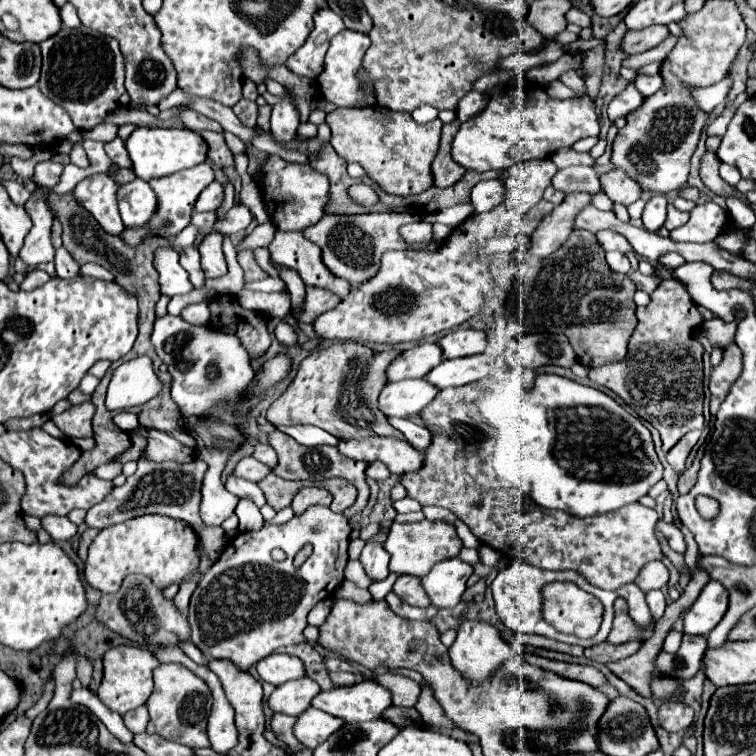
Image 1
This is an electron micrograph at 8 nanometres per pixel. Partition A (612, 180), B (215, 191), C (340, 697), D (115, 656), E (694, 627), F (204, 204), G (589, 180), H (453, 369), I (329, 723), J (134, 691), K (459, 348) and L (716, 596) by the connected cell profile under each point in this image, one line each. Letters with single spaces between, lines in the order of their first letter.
A
B F
C
D J
E L
G
H
I
K

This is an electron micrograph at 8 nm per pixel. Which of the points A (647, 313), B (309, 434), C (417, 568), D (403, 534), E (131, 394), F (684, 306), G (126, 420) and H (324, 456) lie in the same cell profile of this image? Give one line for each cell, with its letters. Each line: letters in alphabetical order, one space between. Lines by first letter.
A F
B
C D
E
G
H

